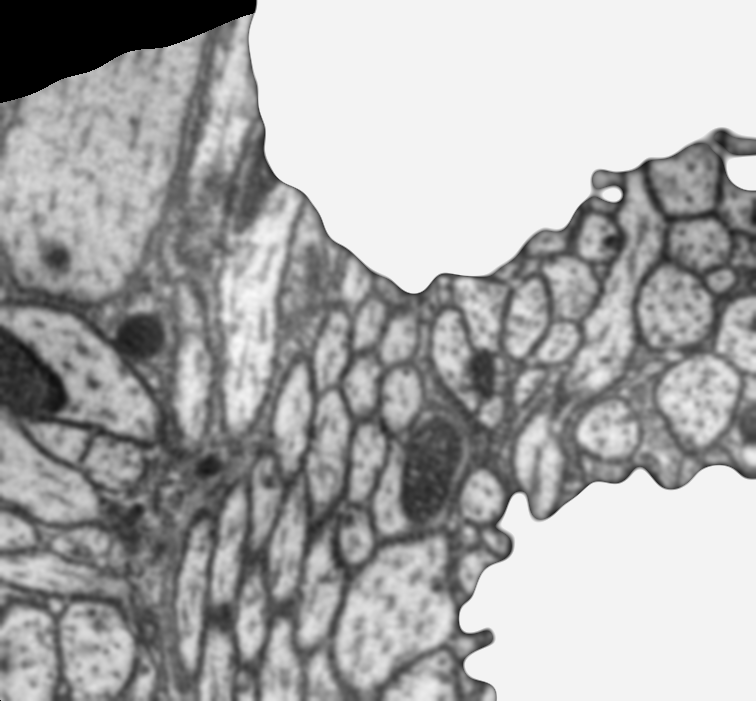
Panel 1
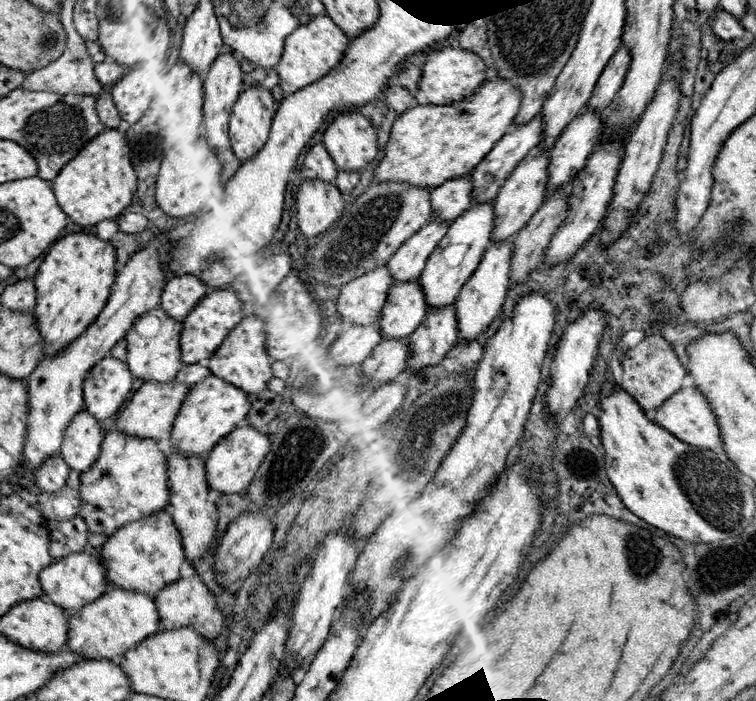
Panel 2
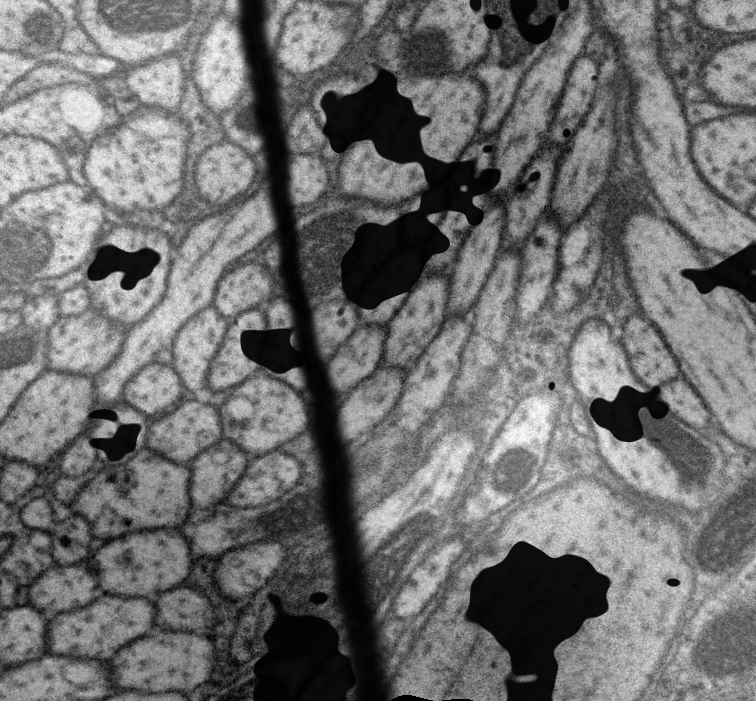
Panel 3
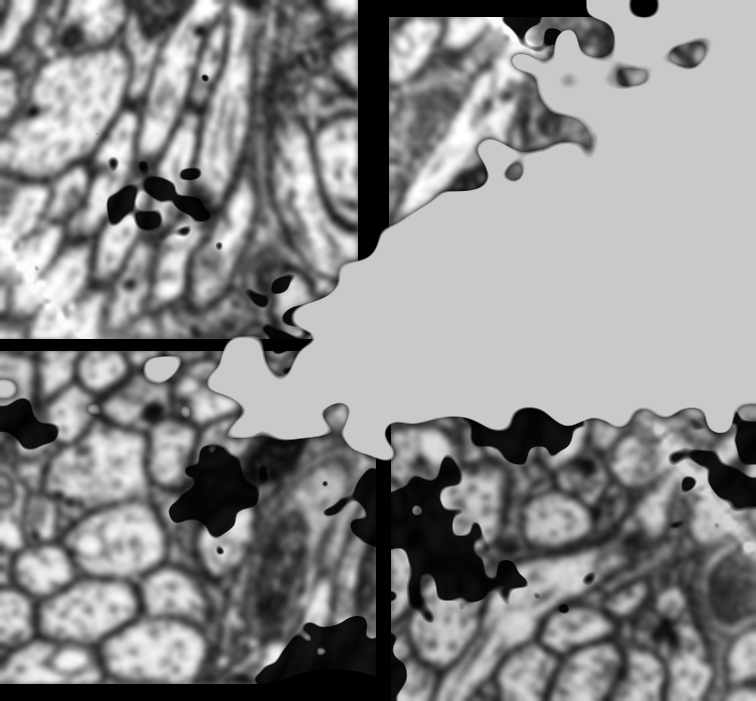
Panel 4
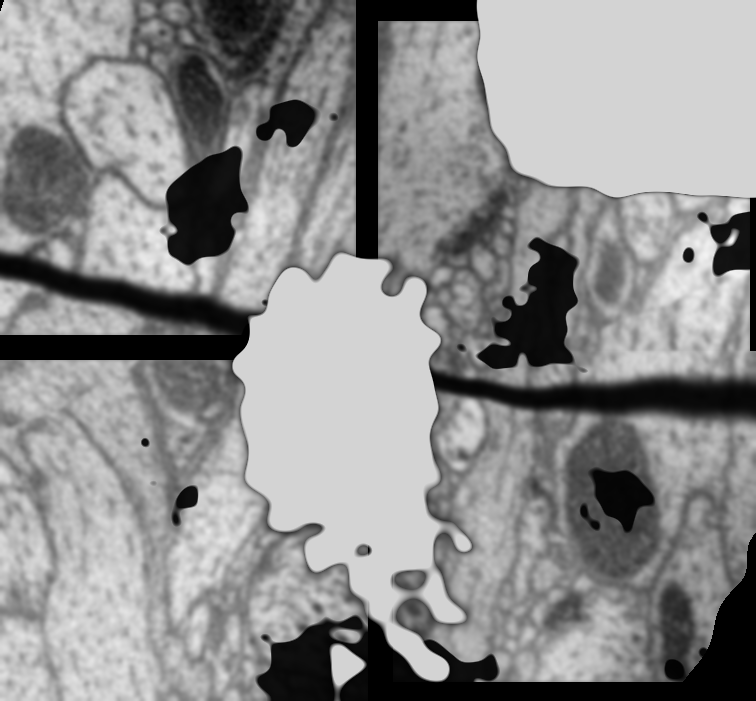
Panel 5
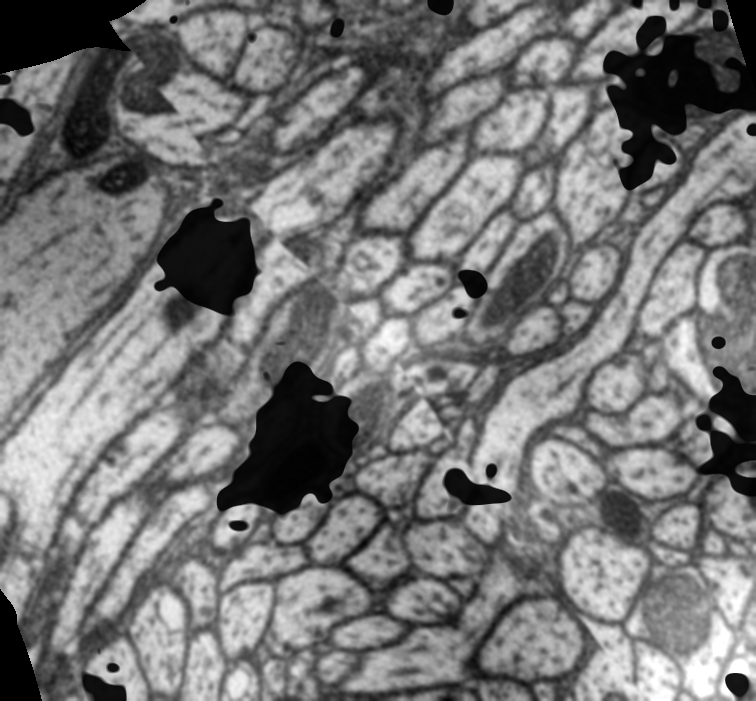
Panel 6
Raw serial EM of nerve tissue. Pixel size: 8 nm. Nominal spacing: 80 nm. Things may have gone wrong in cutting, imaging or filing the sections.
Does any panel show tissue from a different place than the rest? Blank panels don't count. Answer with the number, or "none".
5

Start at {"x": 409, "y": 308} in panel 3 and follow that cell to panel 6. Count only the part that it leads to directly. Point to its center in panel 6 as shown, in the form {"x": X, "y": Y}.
{"x": 487, "y": 185}

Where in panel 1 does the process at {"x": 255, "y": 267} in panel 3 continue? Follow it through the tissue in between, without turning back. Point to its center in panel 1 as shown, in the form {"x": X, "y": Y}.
{"x": 556, "y": 349}

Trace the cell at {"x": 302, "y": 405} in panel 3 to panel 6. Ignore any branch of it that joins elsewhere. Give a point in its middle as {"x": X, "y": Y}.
{"x": 352, "y": 521}

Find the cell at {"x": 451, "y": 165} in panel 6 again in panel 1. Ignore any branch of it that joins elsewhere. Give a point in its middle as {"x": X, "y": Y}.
{"x": 292, "y": 423}

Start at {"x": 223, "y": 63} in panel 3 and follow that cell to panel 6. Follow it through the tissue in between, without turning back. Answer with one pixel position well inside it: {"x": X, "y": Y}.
{"x": 648, "y": 474}

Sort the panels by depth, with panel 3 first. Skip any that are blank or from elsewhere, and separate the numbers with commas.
3, 4, 1, 2, 6

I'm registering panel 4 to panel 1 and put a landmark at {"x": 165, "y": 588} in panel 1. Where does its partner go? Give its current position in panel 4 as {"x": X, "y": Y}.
{"x": 268, "y": 238}

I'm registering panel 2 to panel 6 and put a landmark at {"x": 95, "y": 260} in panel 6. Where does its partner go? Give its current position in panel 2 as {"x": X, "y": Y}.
{"x": 550, "y": 631}

